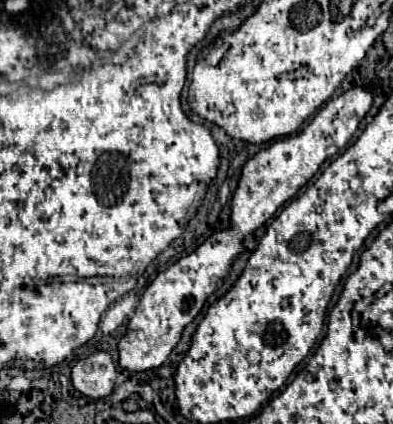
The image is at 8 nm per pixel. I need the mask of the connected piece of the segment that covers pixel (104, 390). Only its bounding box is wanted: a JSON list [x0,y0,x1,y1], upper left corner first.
[70,351,116,399]

